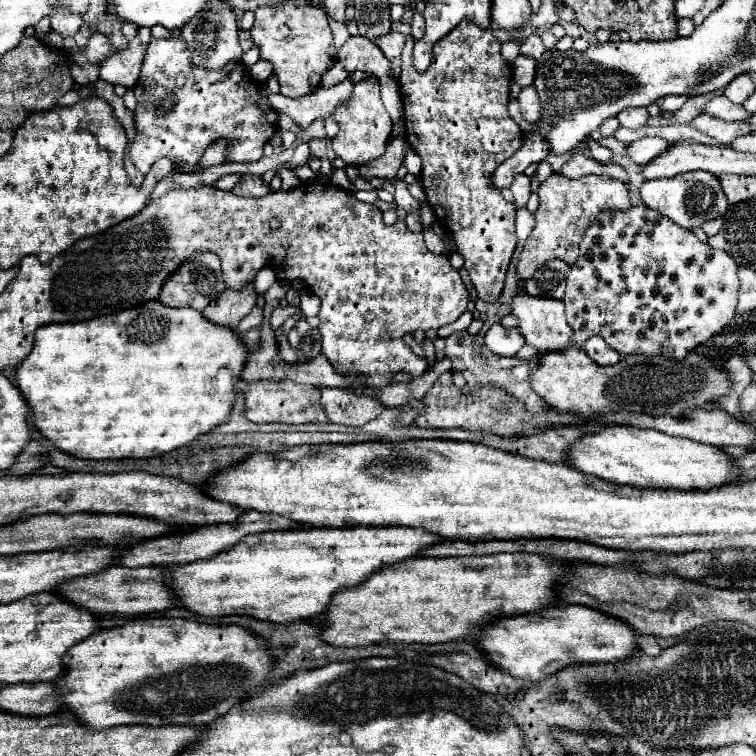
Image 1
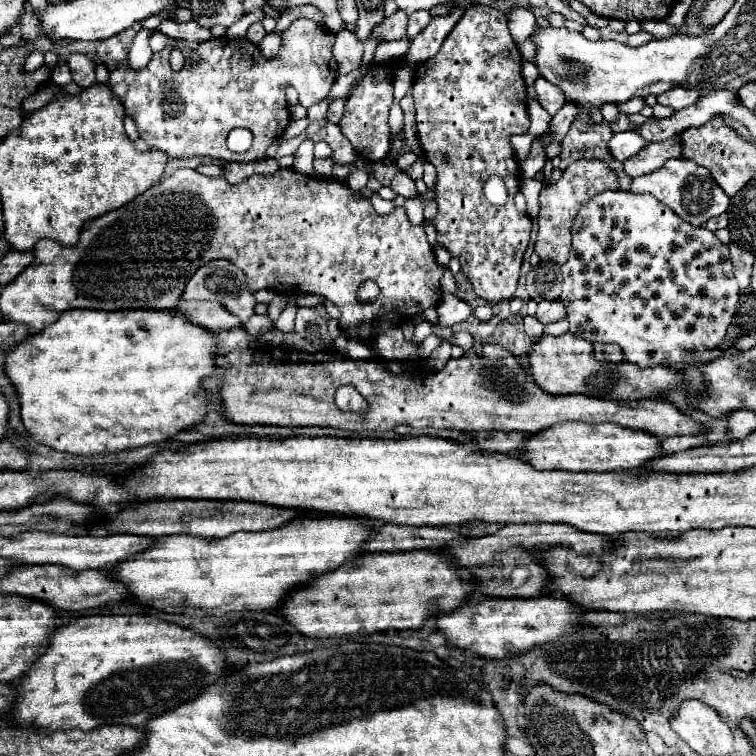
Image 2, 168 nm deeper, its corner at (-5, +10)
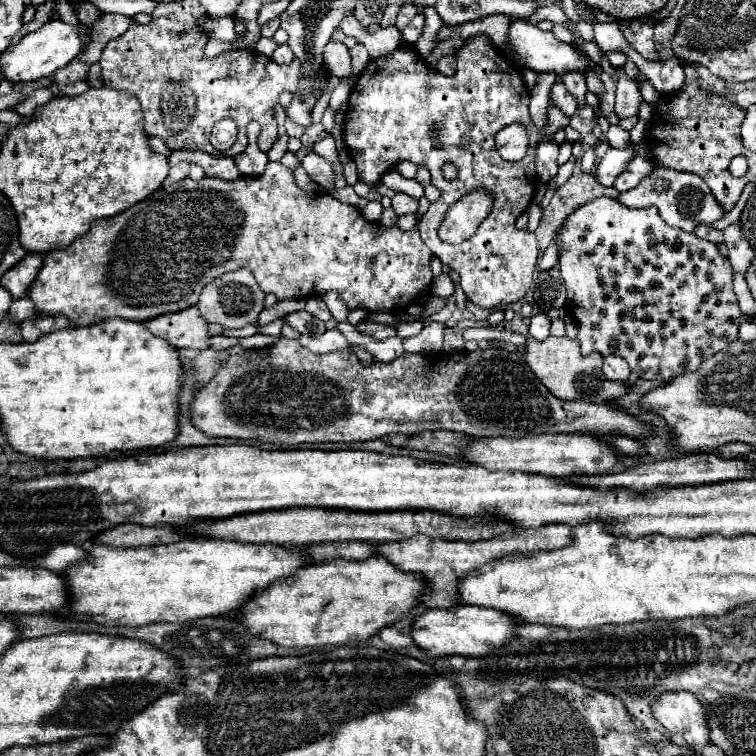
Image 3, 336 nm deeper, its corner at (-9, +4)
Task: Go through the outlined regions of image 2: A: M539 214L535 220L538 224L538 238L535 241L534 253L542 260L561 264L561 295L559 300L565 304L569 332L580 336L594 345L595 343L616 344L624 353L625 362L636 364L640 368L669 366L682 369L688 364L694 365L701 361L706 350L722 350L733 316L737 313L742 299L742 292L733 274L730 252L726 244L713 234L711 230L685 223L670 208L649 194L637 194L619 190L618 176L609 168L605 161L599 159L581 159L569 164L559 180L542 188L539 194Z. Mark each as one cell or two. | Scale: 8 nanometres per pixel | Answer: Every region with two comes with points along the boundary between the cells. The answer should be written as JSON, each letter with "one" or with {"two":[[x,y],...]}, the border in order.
{"A":{"two":[[618,189],[598,192],[578,209],[570,226],[568,257],[561,265]]}}

